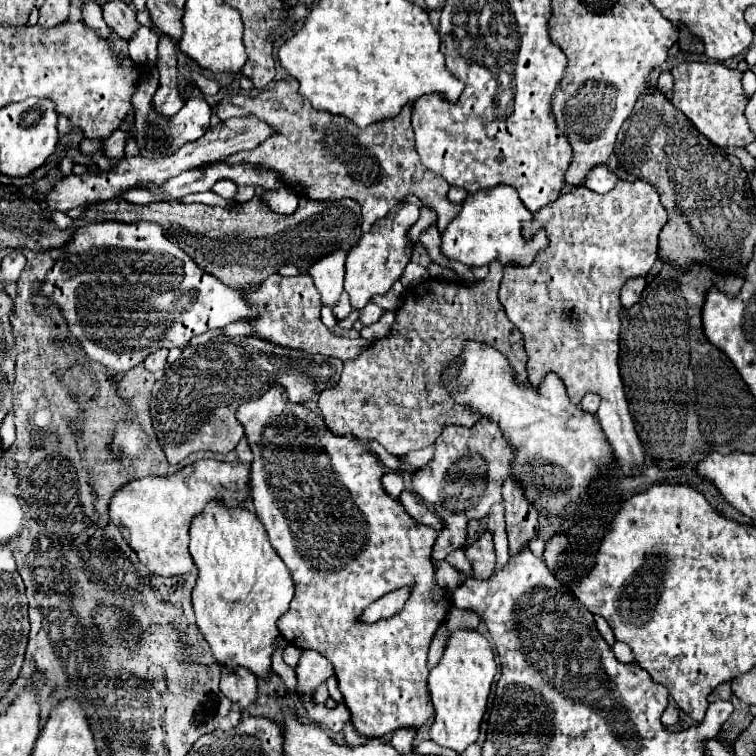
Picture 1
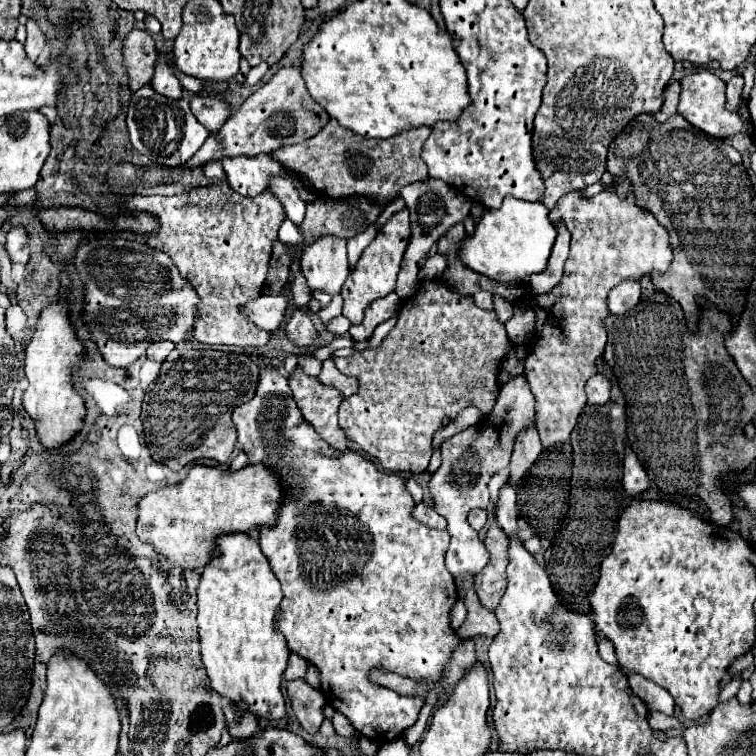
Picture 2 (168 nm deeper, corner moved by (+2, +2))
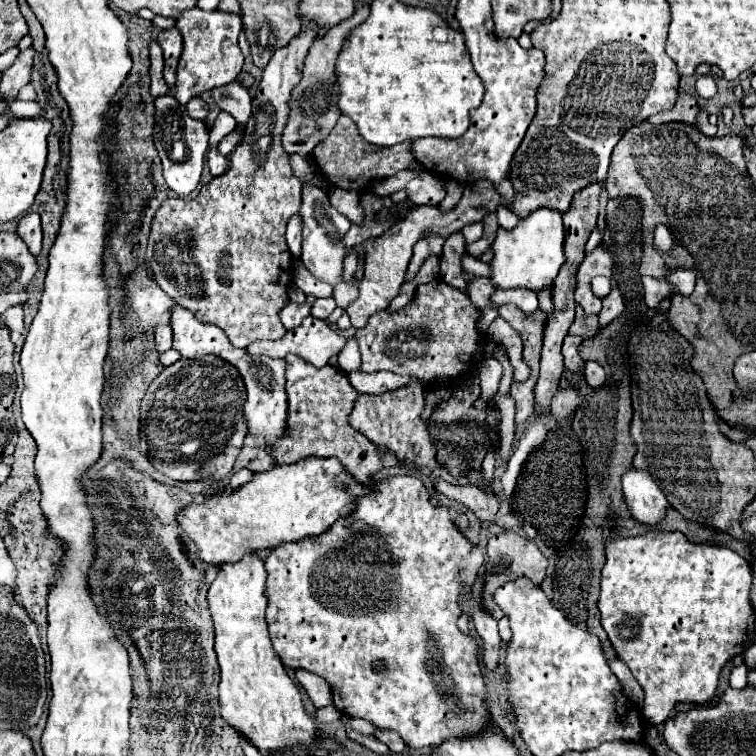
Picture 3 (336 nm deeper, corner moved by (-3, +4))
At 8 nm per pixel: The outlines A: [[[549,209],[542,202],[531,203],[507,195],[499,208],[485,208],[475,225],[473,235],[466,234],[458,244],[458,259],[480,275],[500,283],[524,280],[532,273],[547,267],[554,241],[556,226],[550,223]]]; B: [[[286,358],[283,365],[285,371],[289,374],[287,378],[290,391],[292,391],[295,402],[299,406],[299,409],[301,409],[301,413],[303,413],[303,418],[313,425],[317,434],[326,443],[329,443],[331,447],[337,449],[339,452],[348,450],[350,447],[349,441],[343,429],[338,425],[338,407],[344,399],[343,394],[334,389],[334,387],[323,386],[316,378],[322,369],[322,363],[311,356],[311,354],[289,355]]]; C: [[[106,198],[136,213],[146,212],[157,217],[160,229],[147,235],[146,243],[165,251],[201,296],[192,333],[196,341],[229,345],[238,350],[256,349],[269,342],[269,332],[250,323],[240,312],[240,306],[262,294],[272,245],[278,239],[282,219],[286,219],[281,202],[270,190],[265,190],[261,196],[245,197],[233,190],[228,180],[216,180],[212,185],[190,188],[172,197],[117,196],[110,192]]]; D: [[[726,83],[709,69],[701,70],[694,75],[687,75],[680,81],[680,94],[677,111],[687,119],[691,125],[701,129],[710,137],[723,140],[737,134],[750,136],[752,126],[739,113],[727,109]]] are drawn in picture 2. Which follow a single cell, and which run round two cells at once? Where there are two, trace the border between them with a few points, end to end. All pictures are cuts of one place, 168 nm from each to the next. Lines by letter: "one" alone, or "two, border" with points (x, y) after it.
A: one
B: two, border (289, 375), (296, 369), (299, 369), (315, 376)
C: one
D: one

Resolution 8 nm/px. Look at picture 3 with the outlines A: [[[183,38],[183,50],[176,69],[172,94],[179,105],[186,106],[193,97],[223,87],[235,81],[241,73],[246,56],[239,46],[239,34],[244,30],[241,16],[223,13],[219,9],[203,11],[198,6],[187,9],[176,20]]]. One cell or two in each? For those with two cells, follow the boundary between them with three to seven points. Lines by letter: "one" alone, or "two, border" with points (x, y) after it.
A: one

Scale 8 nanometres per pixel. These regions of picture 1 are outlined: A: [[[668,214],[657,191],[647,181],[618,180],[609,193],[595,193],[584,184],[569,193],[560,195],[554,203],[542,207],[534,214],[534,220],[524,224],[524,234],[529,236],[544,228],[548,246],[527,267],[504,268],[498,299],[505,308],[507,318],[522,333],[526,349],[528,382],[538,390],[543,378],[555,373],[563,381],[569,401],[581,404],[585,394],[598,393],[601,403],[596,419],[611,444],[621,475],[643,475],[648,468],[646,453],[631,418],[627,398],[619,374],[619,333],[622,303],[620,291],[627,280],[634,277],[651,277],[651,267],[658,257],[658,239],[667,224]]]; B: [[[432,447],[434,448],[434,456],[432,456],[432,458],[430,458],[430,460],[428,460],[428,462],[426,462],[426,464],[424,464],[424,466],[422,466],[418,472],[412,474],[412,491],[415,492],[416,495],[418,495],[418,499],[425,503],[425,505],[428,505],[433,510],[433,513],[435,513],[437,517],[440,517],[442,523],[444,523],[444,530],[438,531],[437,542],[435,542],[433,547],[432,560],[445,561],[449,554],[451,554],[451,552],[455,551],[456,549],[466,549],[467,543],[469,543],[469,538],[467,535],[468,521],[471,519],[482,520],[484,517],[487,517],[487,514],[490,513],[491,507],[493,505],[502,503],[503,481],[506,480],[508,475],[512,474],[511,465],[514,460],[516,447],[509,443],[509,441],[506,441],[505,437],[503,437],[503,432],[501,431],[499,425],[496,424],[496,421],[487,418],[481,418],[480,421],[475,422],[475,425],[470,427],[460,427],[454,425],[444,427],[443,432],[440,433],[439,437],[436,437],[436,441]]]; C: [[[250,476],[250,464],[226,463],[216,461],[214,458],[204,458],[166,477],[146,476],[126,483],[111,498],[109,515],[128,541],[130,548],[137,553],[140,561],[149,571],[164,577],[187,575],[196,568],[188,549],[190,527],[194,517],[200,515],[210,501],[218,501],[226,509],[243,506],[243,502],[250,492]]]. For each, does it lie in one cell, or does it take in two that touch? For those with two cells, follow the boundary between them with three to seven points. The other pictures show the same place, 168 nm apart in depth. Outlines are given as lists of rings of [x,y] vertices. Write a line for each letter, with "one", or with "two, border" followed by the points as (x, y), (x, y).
A: one
B: one
C: one

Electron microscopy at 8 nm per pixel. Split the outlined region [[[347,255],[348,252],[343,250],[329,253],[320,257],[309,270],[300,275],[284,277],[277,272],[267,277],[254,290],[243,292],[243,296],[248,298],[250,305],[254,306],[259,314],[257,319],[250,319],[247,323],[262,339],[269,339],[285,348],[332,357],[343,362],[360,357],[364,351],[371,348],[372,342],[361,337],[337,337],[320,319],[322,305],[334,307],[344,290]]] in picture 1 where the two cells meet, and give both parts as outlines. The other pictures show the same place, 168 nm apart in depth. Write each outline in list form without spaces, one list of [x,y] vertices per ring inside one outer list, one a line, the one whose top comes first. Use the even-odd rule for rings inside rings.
[[[343,250],[329,253],[325,257],[320,257],[309,270],[306,270],[319,291],[322,305],[334,307],[343,292],[347,255],[348,252]]]
[[[306,271],[300,275],[289,277],[284,277],[278,272],[274,273],[262,281],[261,285],[254,290],[243,292],[243,296],[248,298],[250,305],[254,306],[259,314],[257,319],[250,319],[247,323],[264,340],[269,339],[285,348],[332,357],[343,362],[356,359],[364,351],[371,348],[372,342],[367,341],[367,339],[337,337],[321,322],[321,296]]]

